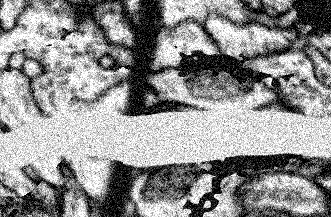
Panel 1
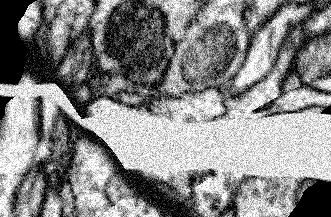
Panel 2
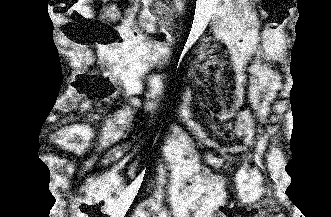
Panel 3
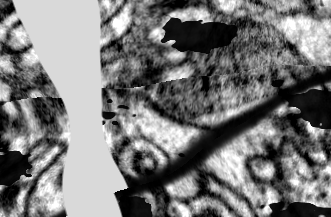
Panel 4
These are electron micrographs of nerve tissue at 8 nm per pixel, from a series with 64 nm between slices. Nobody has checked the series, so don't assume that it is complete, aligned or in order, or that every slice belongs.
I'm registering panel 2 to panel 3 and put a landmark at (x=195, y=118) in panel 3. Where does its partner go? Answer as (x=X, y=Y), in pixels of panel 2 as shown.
(x=155, y=78)

